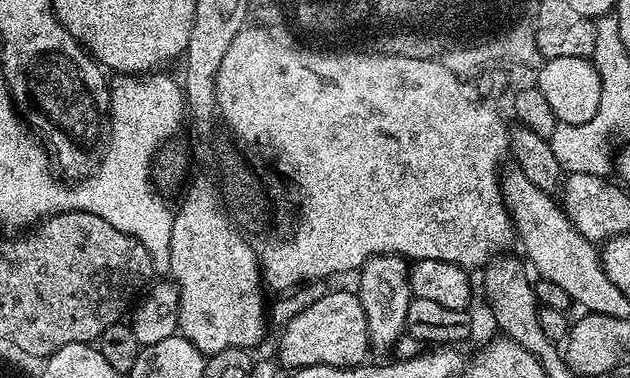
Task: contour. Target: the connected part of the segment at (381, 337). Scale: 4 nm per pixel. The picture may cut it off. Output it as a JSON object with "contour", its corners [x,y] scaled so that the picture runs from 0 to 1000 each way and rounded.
{"contour":[[[610,669],[606,680],[590,680],[581,701],[573,704],[565,725],[563,772],[570,802],[576,802],[576,833],[583,839],[586,907],[594,926],[622,926],[624,913],[643,881],[646,812],[652,794],[649,772],[649,717],[652,701],[641,680],[627,680]]]}

